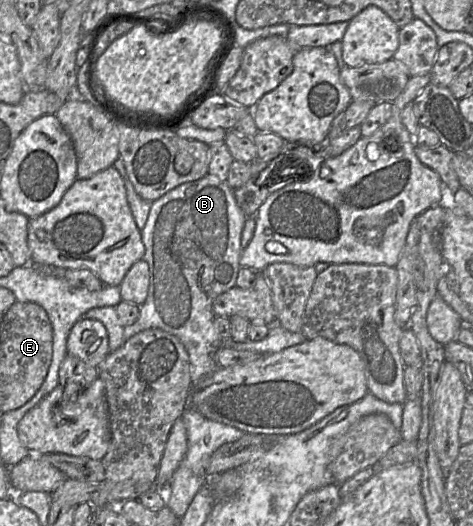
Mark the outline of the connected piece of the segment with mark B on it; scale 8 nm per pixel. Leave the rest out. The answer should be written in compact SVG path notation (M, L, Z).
M117 159L113 163L113 167L119 171L124 180L130 209L138 228L141 230L141 238L145 246L143 259L149 265L150 281L147 298L140 306L139 317L133 325L123 326L119 321L116 307L112 306L92 308L82 317L99 320L103 323L108 333L109 352L116 351L129 338L143 330L162 329L176 336L186 348L190 360L190 377L193 389L197 382L202 381L203 378L219 368L214 354L221 346L269 354L280 352L306 340L302 332L291 332L278 324L270 325L267 336L260 341L247 340L238 343L231 338L222 339L220 337L215 326L216 315L212 305L217 296L236 285L237 274L241 267L239 263L242 253L241 235L247 219L236 202L234 190L226 181L208 173L201 179L180 184L153 202L143 199L137 194L127 176L122 159Z

